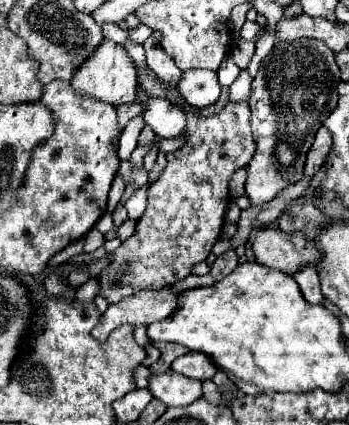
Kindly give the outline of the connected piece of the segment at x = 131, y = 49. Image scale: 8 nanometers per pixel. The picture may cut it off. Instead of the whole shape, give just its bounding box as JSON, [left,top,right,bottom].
[121,40,147,66]

